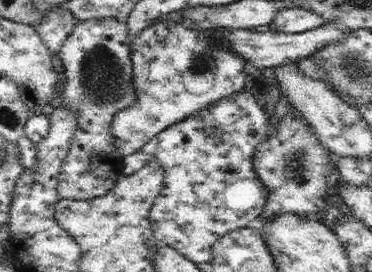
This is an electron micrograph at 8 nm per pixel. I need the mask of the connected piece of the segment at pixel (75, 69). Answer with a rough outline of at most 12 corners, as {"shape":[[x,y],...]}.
{"shape":[[78,20],[58,56],[78,129],[60,198],[122,175],[112,118],[138,99],[126,21]]}

